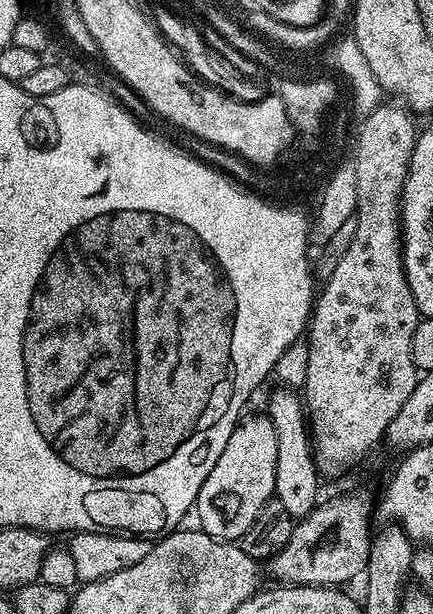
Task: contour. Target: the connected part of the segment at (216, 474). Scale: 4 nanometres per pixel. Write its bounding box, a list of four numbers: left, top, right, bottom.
[195,413,275,540]

